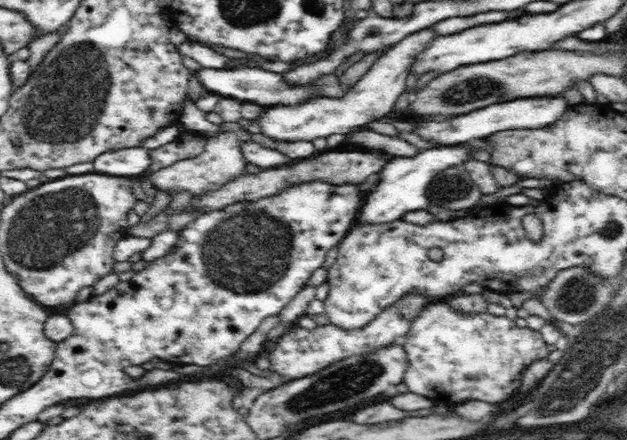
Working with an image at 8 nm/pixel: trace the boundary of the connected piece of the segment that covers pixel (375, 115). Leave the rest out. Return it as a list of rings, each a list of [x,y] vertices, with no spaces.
[[[424,29],[397,42],[383,55],[378,57],[353,86],[345,91],[344,96],[338,98],[317,96],[300,100],[302,104],[292,106],[272,106],[260,118],[260,128],[266,137],[274,141],[295,142],[313,141],[315,138],[326,138],[330,134],[346,135],[352,128],[363,126],[372,120],[384,118],[393,112],[398,97],[404,92],[408,68],[412,58],[424,50],[436,32]]]

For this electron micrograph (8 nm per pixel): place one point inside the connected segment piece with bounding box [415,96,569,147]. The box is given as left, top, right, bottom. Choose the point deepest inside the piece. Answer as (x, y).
(525, 113)

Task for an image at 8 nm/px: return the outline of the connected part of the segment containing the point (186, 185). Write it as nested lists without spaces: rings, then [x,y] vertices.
[[[222,124],[220,128],[224,128],[224,130],[218,136],[208,138],[205,149],[198,156],[175,162],[168,168],[153,172],[150,180],[154,188],[162,188],[170,194],[186,190],[198,197],[210,193],[212,190],[218,190],[220,186],[226,185],[226,182],[234,181],[238,176],[245,174],[247,162],[242,154],[242,146],[246,146],[250,142],[250,134],[240,124],[232,124],[232,126]]]

